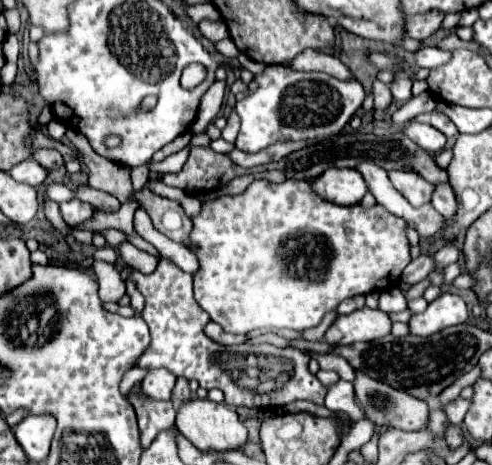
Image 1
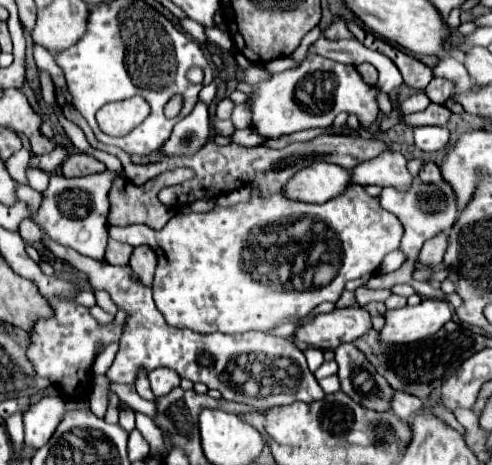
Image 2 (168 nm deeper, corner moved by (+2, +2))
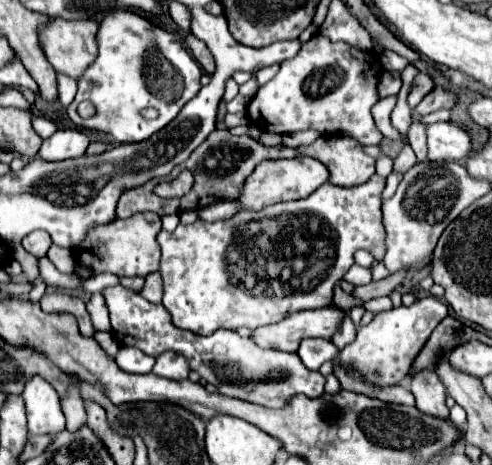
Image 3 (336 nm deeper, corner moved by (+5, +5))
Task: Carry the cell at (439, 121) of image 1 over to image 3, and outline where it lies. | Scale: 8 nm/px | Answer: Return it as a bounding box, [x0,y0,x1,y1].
[417,88,453,114]

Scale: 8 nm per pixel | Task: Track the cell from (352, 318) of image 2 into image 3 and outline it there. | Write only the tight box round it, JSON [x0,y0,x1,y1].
[253,306,345,352]

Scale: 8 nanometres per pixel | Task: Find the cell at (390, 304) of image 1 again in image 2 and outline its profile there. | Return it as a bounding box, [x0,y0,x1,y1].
[354,285,392,305]

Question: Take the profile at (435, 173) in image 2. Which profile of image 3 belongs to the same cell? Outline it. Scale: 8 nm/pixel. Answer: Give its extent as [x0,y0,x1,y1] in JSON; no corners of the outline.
[409,122,427,162]

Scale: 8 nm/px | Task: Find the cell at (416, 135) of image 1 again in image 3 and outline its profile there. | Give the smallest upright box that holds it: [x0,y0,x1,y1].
[427,120,471,162]

